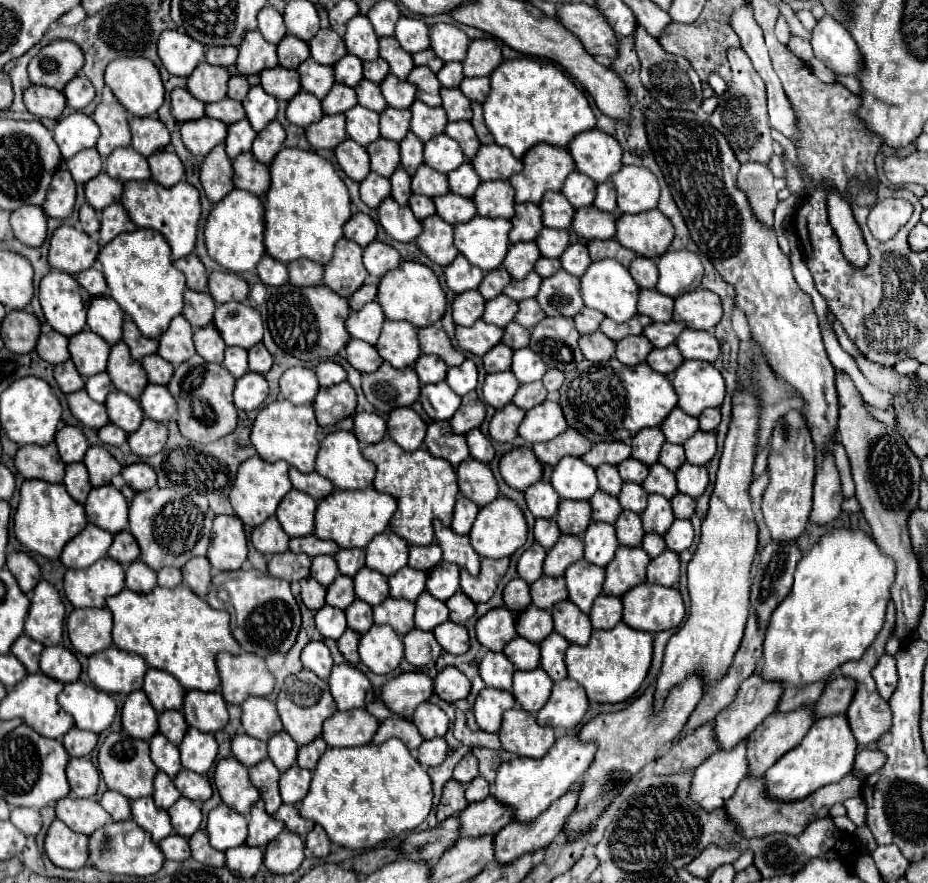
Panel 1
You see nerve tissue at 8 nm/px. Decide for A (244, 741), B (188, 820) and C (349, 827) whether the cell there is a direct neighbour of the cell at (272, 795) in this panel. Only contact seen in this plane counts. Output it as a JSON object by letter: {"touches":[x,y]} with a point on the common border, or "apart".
{"A":{"touches":[258,762]},"B":"apart","C":"apart"}

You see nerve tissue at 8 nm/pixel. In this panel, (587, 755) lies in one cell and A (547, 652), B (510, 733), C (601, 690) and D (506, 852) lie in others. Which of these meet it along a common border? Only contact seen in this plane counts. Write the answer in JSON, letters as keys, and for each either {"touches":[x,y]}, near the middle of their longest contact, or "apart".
{"A":"apart","B":{"touches":[543,755]},"C":"apart","D":{"touches":[543,811]}}

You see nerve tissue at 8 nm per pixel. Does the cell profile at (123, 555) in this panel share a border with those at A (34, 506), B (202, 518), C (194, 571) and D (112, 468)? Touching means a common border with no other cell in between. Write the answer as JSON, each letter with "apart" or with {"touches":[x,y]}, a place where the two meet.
{"A":"apart","B":{"touches":[135,540]},"C":"apart","D":"apart"}

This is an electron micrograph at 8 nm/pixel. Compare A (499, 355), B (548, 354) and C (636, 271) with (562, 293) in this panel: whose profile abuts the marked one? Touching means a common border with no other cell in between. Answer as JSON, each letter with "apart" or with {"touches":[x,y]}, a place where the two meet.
{"A":"apart","B":{"touches":[559,315]},"C":"apart"}

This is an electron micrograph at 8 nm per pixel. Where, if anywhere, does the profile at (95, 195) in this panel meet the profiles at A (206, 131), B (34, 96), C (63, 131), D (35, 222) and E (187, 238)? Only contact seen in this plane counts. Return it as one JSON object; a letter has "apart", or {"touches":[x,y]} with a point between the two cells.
{"A":"apart","B":"apart","C":"apart","D":"apart","E":{"touches":[121,192]}}

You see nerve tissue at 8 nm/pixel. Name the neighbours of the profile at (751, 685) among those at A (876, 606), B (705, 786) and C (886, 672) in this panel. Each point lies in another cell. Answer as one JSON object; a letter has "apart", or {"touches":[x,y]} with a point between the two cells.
{"A":{"touches":[770,679]},"B":{"touches":[733,747]},"C":"apart"}

